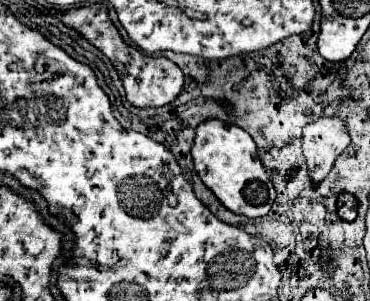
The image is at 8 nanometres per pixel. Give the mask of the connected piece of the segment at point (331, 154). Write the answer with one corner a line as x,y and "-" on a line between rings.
318,118
304,126
302,150
308,164
308,174
314,182
322,182
334,160
350,144
350,134
342,118

